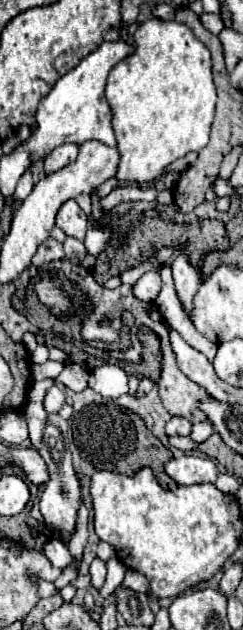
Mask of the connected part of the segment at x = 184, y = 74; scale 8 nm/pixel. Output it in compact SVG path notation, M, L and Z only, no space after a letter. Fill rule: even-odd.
M150 18L146 20L144 24L140 24L140 28L136 30L134 34L134 40L136 40L136 50L132 56L126 56L122 62L118 62L112 70L110 70L110 76L108 76L108 82L106 82L106 100L110 104L110 110L112 110L112 130L114 130L114 136L116 136L116 148L120 152L120 162L118 162L118 170L114 174L114 178L118 180L118 188L140 188L140 190L148 190L148 188L154 188L156 186L156 180L162 178L166 174L166 168L186 156L188 152L200 152L206 144L208 144L208 136L210 136L210 126L212 126L212 118L214 118L214 104L216 104L216 88L214 88L214 82L212 82L212 60L210 60L210 54L208 54L208 48L196 40L196 36L192 34L192 30L188 30L188 26L180 24L180 22L164 22L164 20L156 20L156 18Z

